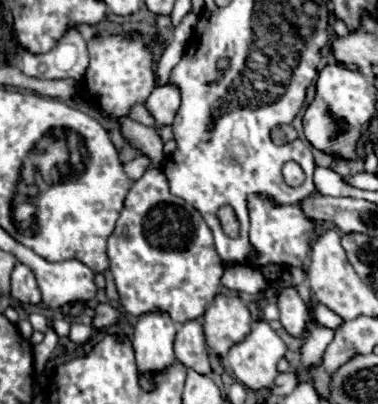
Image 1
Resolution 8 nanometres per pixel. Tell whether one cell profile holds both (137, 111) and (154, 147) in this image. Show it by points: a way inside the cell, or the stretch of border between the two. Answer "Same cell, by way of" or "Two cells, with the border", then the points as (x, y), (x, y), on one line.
Two cells, with the border (129, 117), (132, 120), (135, 120), (136, 122), (141, 122), (142, 124), (145, 124), (146, 126), (156, 126)

